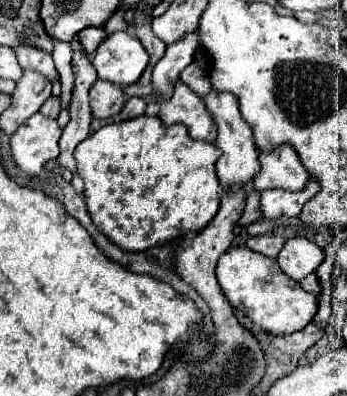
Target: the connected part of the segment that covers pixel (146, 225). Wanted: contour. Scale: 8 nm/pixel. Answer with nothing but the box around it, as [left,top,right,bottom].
[75,115,221,251]

